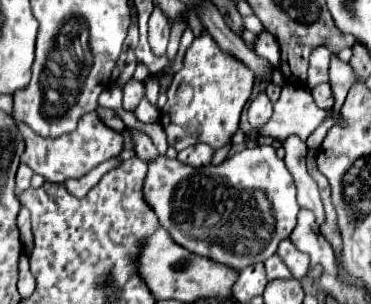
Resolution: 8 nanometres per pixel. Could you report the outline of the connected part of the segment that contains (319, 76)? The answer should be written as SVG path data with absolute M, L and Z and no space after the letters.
M317 47L313 51L309 65L309 79L307 79L309 89L319 83L329 83L329 61L331 61L331 51L327 47Z

